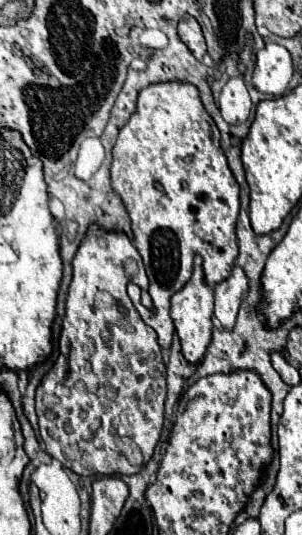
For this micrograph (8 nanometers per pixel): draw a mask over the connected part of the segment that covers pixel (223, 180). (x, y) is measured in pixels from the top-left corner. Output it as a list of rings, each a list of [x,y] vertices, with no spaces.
[[[151,83],[137,97],[137,109],[131,119],[121,127],[117,143],[113,147],[113,165],[111,165],[111,185],[115,193],[121,195],[133,229],[135,249],[141,253],[147,277],[149,277],[149,295],[155,309],[143,305],[137,307],[141,319],[157,331],[161,347],[171,345],[173,337],[173,319],[169,315],[169,297],[181,289],[193,271],[193,255],[203,255],[205,275],[215,275],[207,283],[215,285],[229,277],[235,259],[237,259],[237,237],[235,223],[239,215],[239,183],[235,181],[227,157],[223,155],[219,143],[219,129],[211,115],[207,115],[199,91],[191,83]]]

